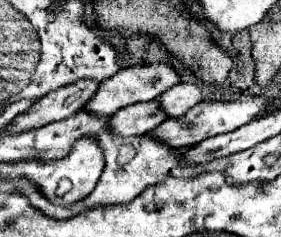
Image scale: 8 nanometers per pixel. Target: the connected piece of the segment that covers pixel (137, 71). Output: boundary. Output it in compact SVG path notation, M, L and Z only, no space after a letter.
M164 63L134 65L134 67L128 67L128 69L120 69L116 75L112 75L110 79L106 79L106 81L100 83L96 95L84 105L84 111L92 113L96 117L112 117L122 107L156 99L160 93L164 93L166 89L170 89L172 85L176 85L178 81L180 79L178 79L176 71L170 65L164 65Z

